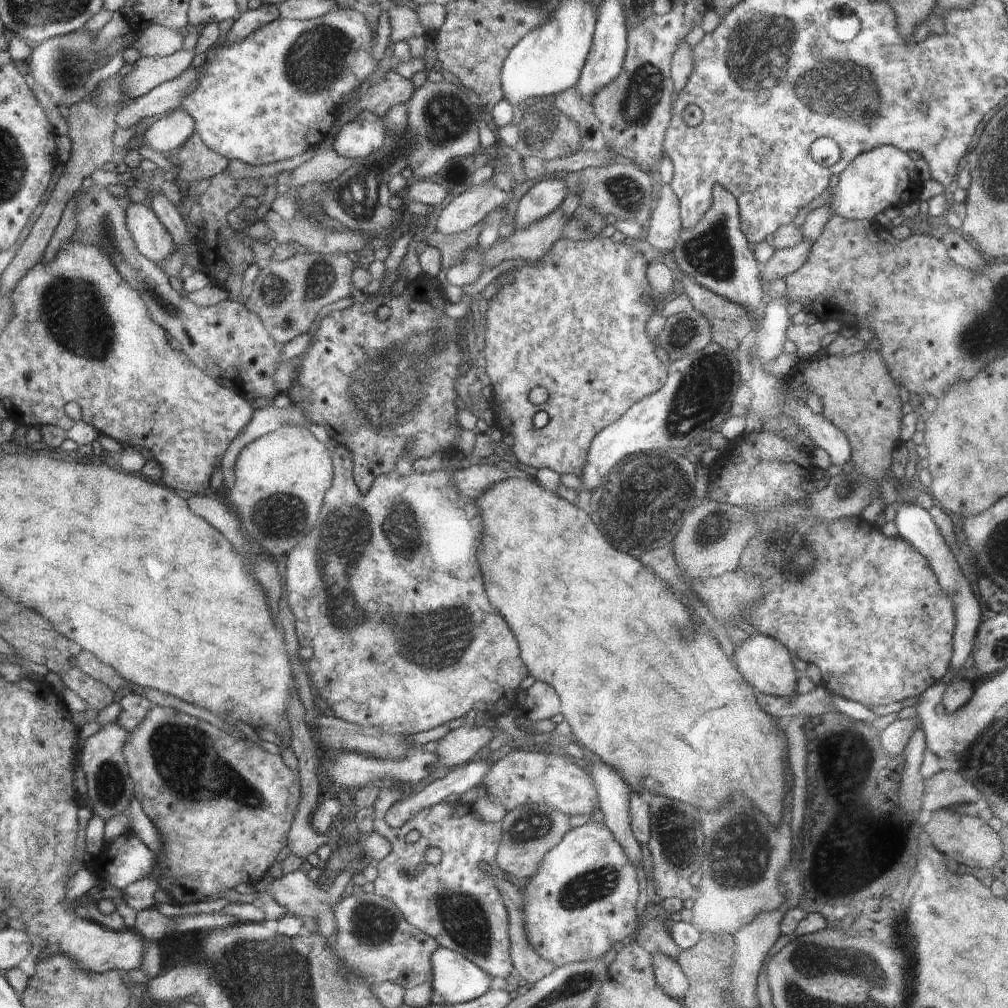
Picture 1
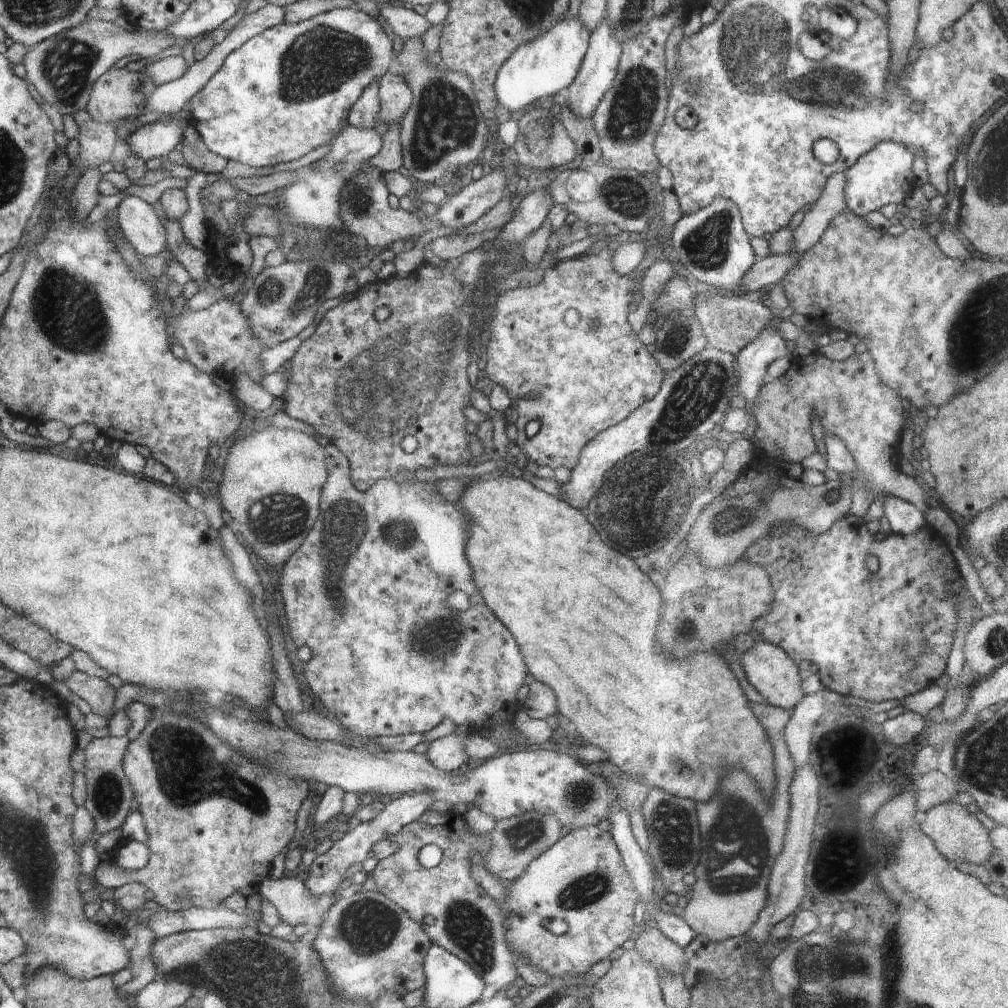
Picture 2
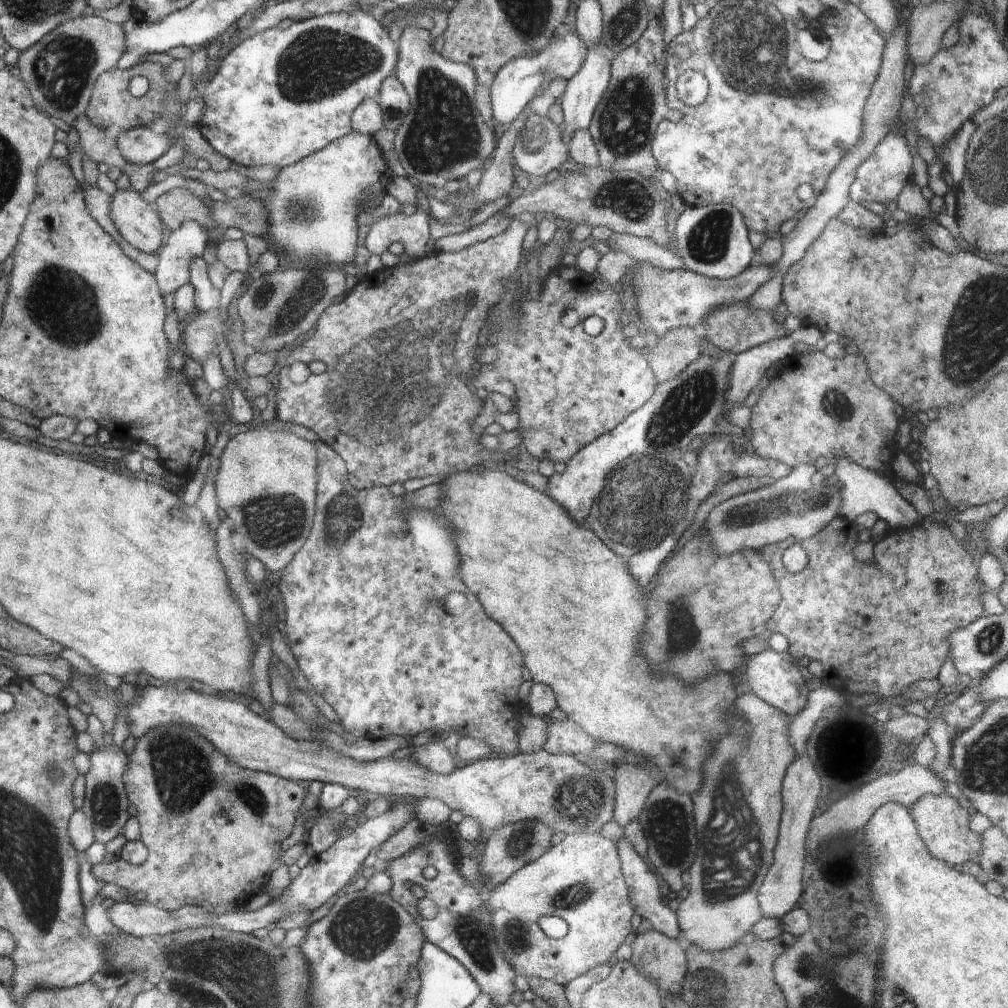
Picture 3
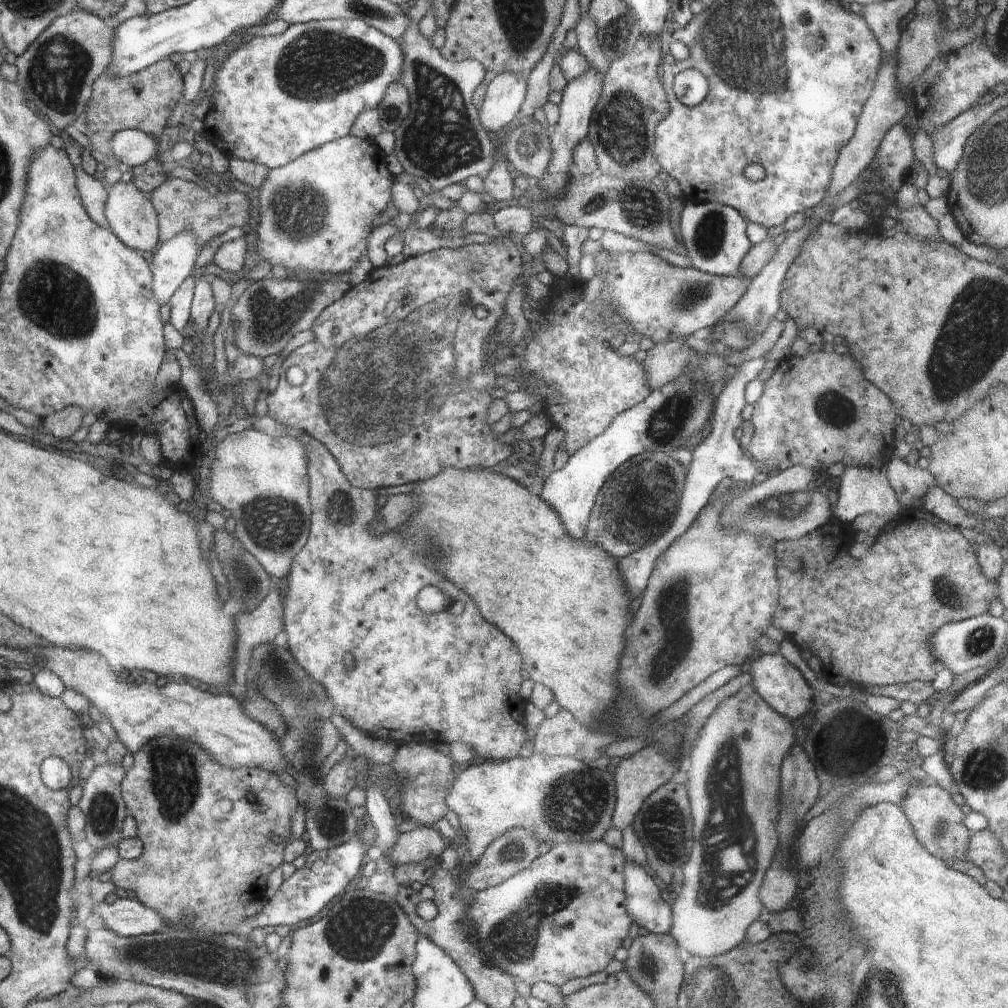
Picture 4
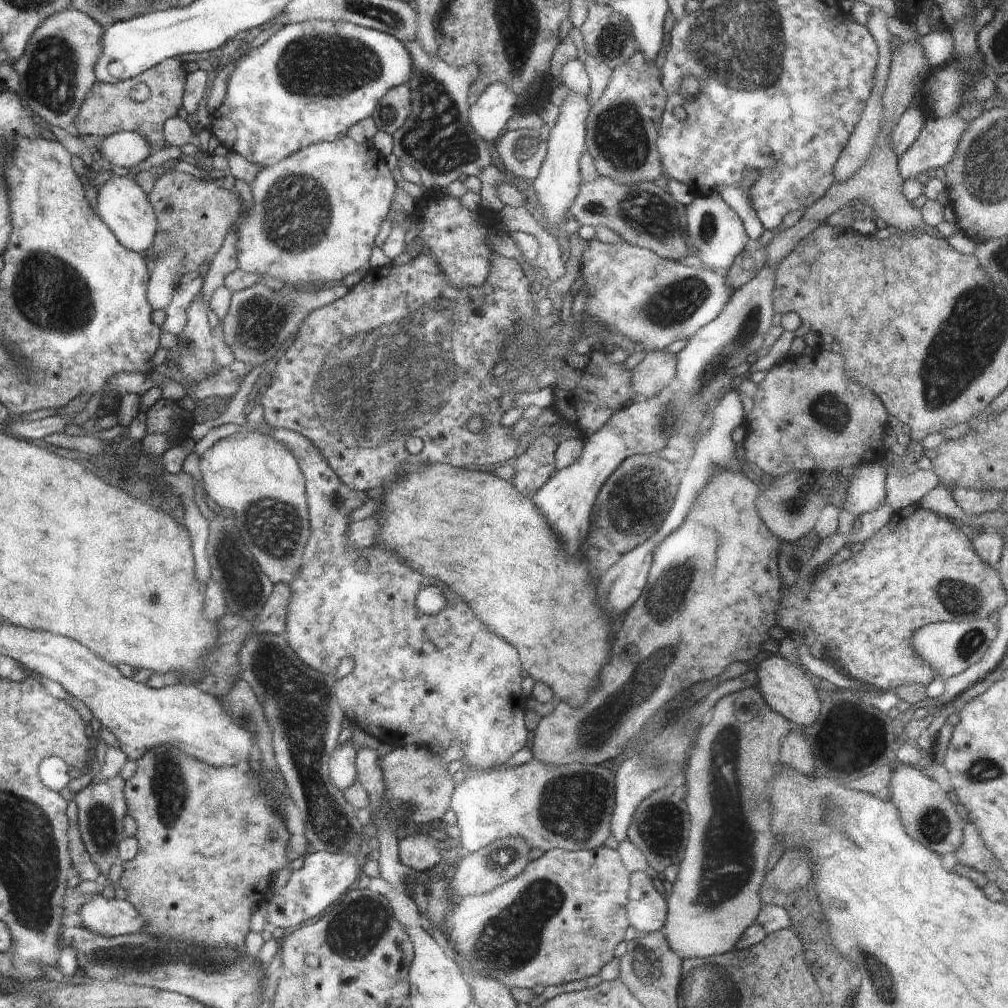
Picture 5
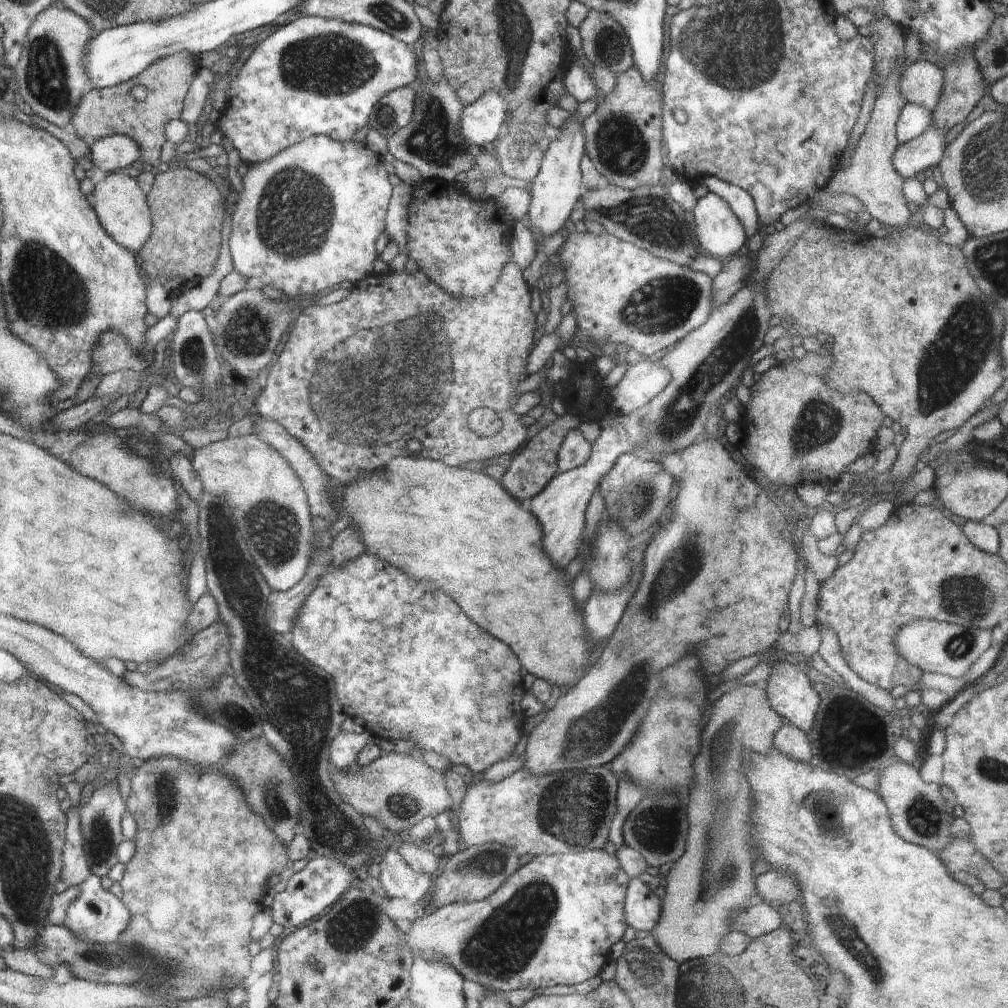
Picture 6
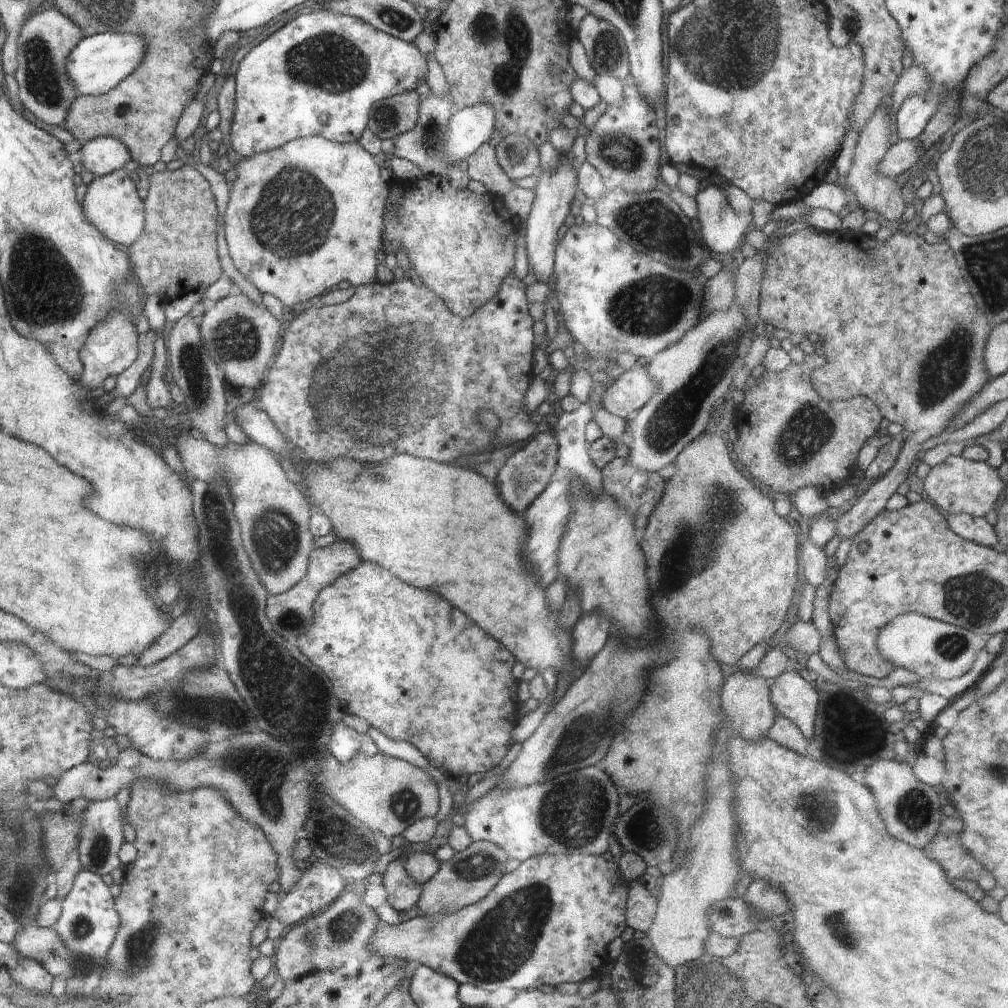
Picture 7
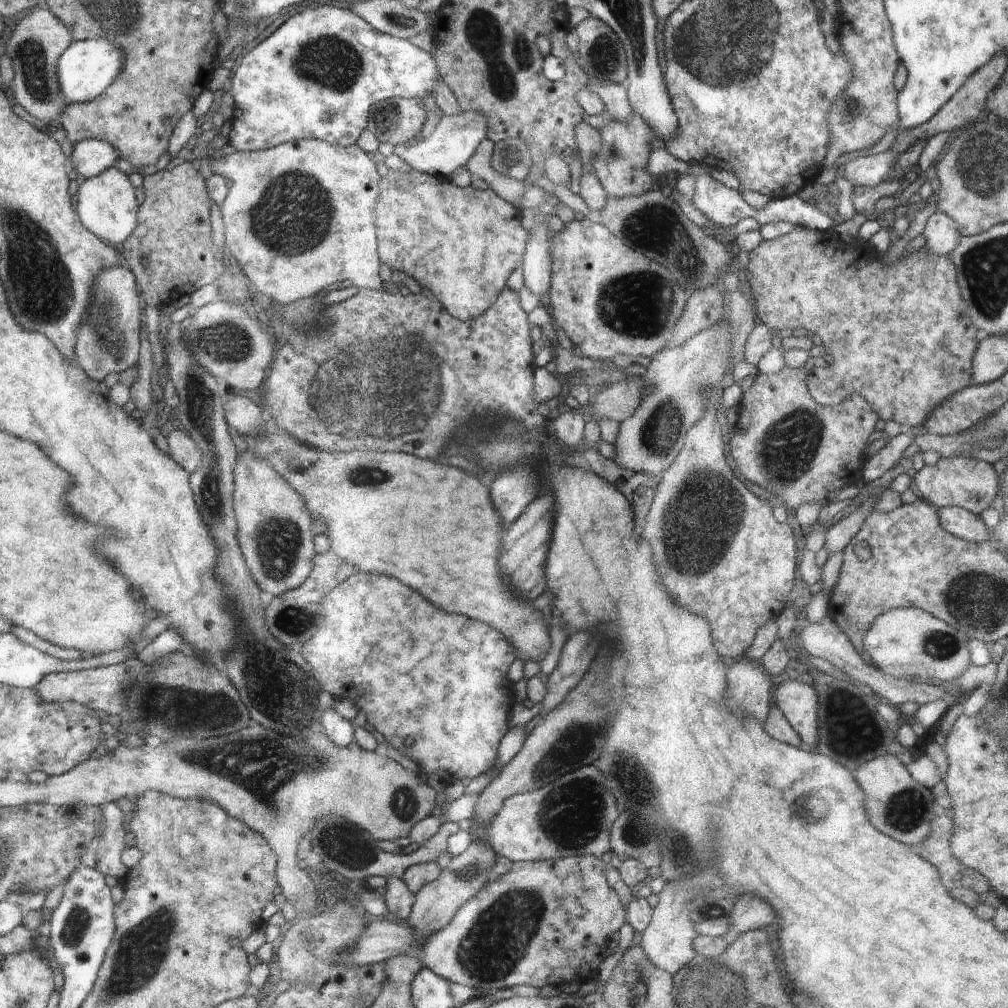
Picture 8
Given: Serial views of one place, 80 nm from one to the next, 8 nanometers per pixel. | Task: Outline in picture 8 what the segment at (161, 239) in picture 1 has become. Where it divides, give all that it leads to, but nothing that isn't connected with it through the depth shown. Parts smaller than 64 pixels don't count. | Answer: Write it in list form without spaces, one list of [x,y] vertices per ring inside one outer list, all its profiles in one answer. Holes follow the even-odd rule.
[[[112,167],[98,177],[88,178],[84,183],[77,184],[75,189],[78,195],[77,212],[85,228],[94,236],[120,246],[120,242],[125,243],[138,228],[140,206],[128,176],[118,168]]]

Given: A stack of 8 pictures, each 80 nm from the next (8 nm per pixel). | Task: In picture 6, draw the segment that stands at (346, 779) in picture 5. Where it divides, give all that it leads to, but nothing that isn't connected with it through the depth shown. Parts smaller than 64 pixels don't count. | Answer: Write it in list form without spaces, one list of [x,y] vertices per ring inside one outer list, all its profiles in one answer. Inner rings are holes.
[[[339,730],[329,742],[329,762],[333,764],[333,767],[346,770],[356,762],[358,754],[365,746],[377,741],[377,737],[370,730],[360,734]]]

